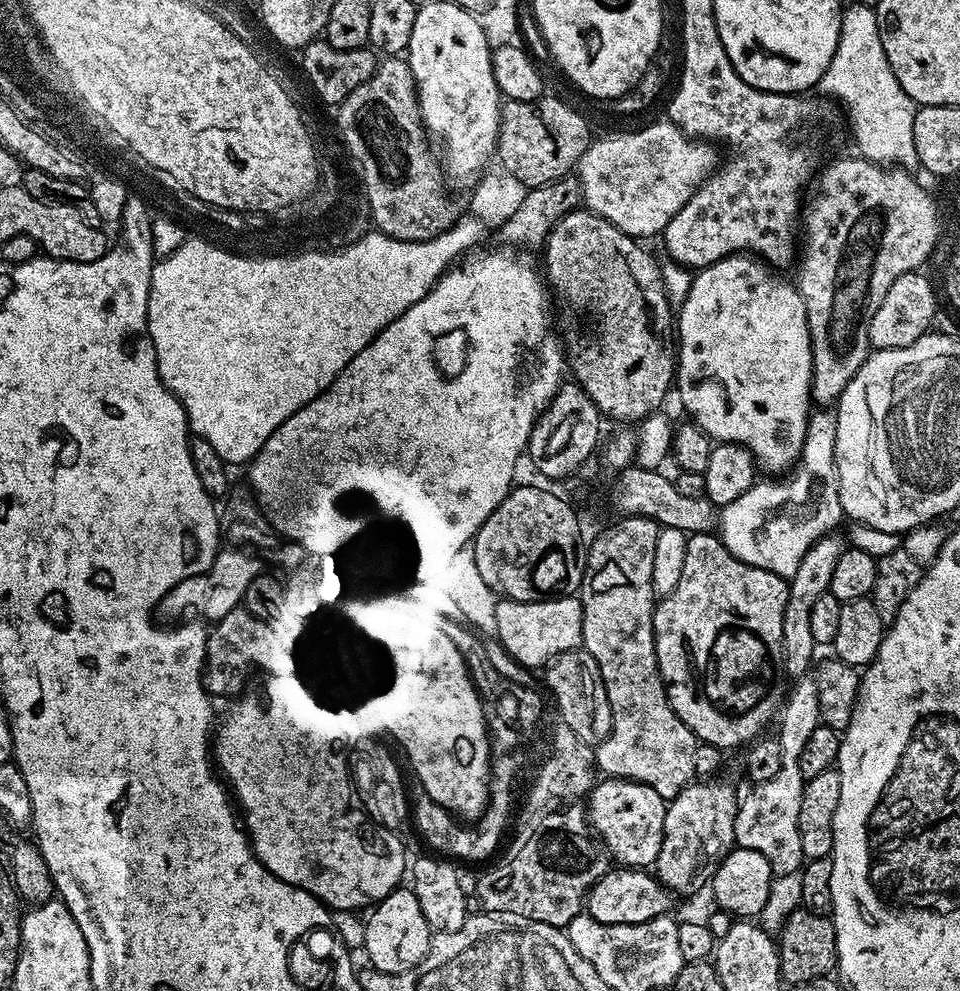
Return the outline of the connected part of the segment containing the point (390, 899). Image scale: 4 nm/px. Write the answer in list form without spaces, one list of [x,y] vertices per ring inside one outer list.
[[[401,886],[367,913],[366,942],[362,952],[368,955],[372,963],[369,965],[375,971],[398,974],[418,966],[418,962],[426,958],[433,935],[433,928],[428,924],[418,898],[408,886]]]

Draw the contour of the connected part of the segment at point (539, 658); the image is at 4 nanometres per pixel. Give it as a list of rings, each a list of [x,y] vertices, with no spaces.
[[[569,594],[547,600],[501,599],[497,606],[497,626],[504,648],[520,664],[543,669],[566,651],[579,649],[584,642],[584,606]]]

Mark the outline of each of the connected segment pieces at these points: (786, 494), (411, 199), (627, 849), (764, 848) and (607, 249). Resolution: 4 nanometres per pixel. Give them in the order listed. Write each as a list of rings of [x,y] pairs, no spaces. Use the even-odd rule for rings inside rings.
[[[832,408],[816,411],[809,417],[803,454],[793,474],[784,482],[757,481],[734,502],[723,505],[718,514],[718,534],[739,561],[787,580],[797,573],[810,546],[835,531],[844,518],[834,454],[837,414]]]
[[[384,58],[377,63],[375,74],[358,90],[347,96],[339,105],[339,139],[343,147],[360,167],[360,180],[368,195],[368,208],[377,229],[399,240],[432,240],[439,232],[445,232],[454,223],[452,200],[444,193],[444,180],[440,168],[428,149],[429,137],[426,135],[424,121],[420,118],[420,105],[416,99],[416,80],[404,58]]]
[[[615,778],[601,779],[601,784],[597,786],[586,800],[586,811],[588,814],[588,823],[595,835],[598,837],[601,844],[608,849],[608,855],[617,865],[625,868],[638,868],[641,870],[648,870],[655,865],[658,858],[658,850],[662,850],[662,842],[664,841],[664,809],[666,807],[666,801],[660,797],[654,790],[650,790],[650,786],[645,784],[639,784],[636,780],[617,780]]]
[[[815,679],[797,680],[791,685],[786,699],[778,713],[780,732],[778,739],[782,746],[782,766],[770,782],[752,784],[749,792],[743,793],[736,810],[734,834],[736,844],[746,850],[758,850],[766,862],[770,862],[776,876],[799,872],[806,857],[802,854],[802,838],[798,834],[798,809],[802,806],[802,790],[805,778],[800,769],[802,746],[815,728],[821,727],[818,706],[818,686]]]
[[[581,206],[573,208],[572,211],[566,213],[552,227],[552,232],[542,249],[544,255],[544,264],[542,260],[542,268],[546,273],[547,283],[550,285],[551,291],[557,297],[561,296],[570,307],[576,312],[585,312],[586,315],[592,316],[593,324],[589,328],[584,328],[572,340],[572,348],[570,344],[570,372],[574,375],[575,383],[580,384],[586,390],[586,394],[590,394],[590,398],[598,406],[598,410],[605,417],[608,416],[612,420],[624,420],[620,422],[639,422],[652,415],[661,407],[660,404],[671,393],[674,388],[676,379],[676,366],[678,363],[678,352],[674,347],[674,305],[668,300],[667,290],[664,288],[664,278],[661,272],[661,265],[656,262],[655,258],[643,248],[641,241],[635,236],[627,236],[616,225],[612,225],[606,218],[600,217],[598,213],[589,211],[588,208]]]

